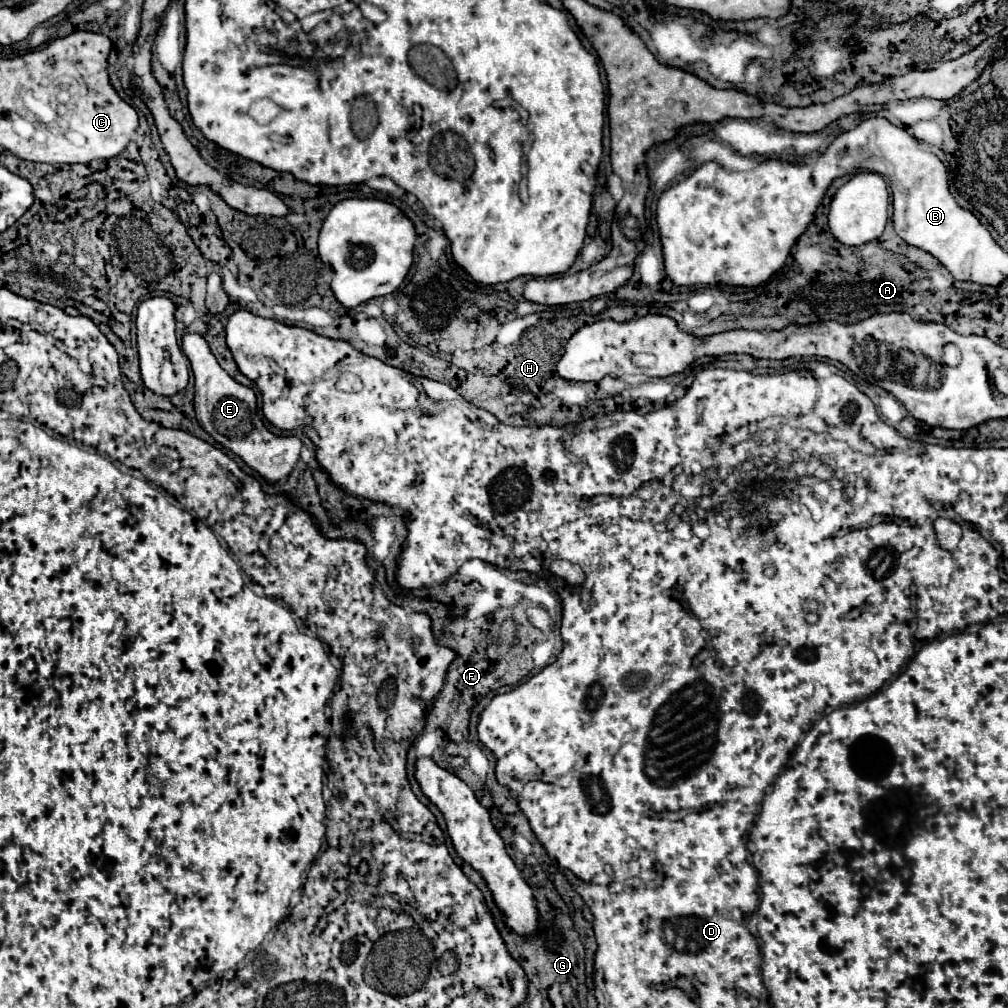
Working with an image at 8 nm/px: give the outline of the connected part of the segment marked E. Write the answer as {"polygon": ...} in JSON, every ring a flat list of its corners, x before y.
{"polygon":[[185,333,181,339,181,347,185,355,191,361,191,371,195,379,195,413,197,421,201,427,225,449,233,451,239,455,253,471,263,475,267,481,283,481,299,461,299,451,301,451,301,439,291,435,291,437,279,437,271,433,261,417,257,415,257,397,255,393,239,385,235,379,227,375,227,371,221,369,217,359,213,357,207,341,199,333]]}

